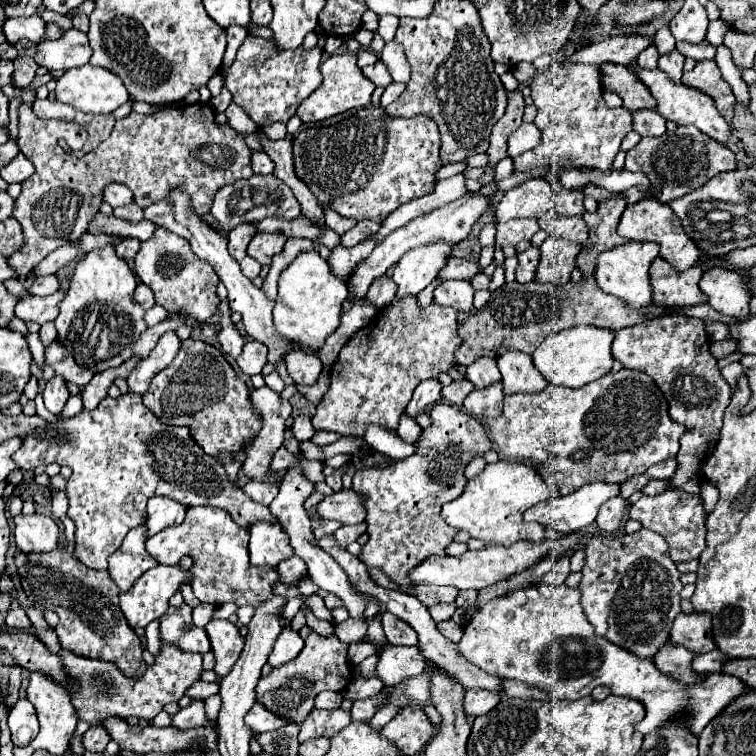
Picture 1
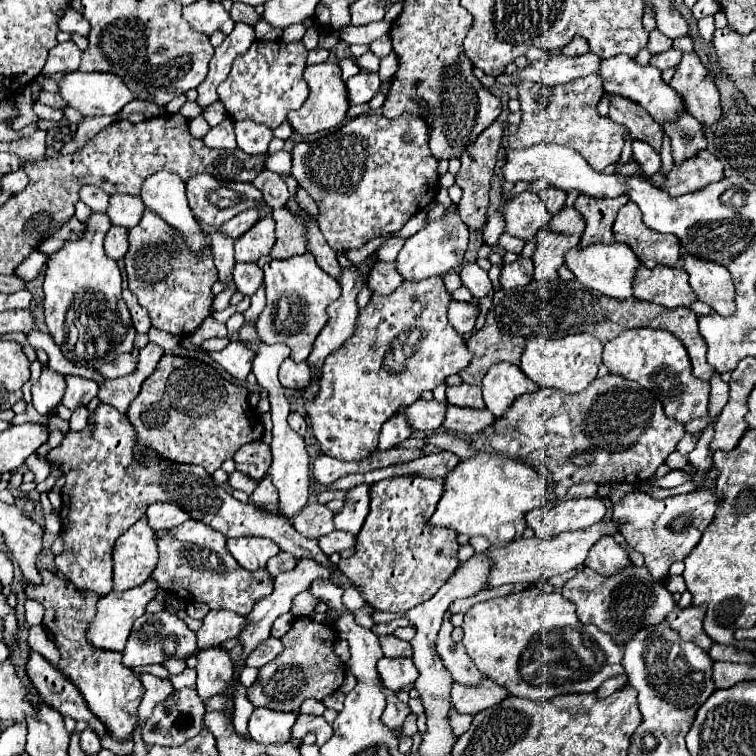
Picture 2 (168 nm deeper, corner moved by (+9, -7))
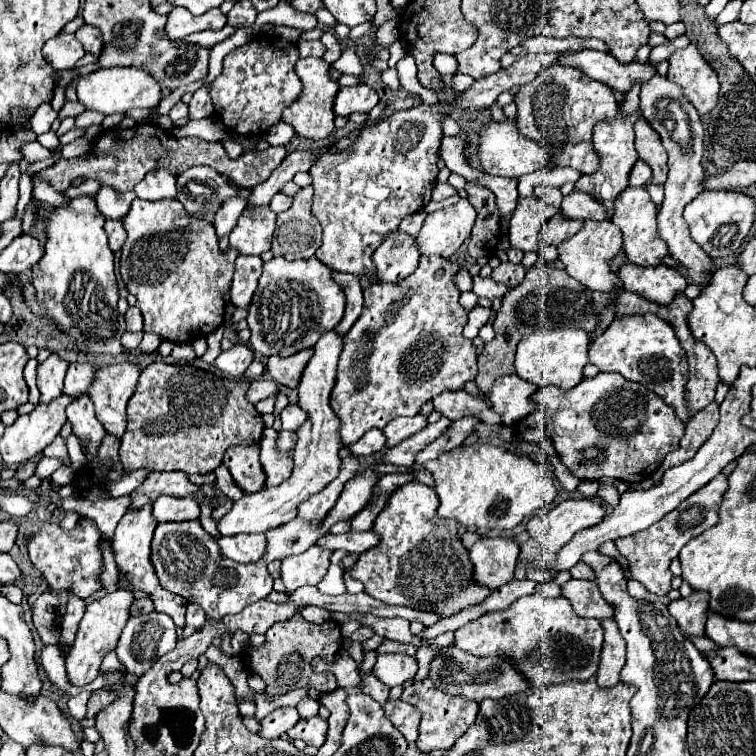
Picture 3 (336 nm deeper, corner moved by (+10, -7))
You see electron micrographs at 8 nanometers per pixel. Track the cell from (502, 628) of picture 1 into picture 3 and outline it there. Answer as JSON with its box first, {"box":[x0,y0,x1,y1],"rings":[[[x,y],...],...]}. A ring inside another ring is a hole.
{"box":[455,592,603,688],"rings":[[[543,592],[531,594],[531,596],[521,596],[515,600],[507,610],[501,612],[489,612],[479,616],[473,622],[467,622],[465,626],[455,630],[455,646],[475,654],[475,656],[503,656],[513,666],[517,672],[529,682],[531,688],[549,688],[553,684],[563,684],[563,682],[587,682],[593,678],[599,670],[599,660],[601,660],[601,650],[603,650],[603,628],[599,620],[589,620],[581,618],[573,612],[571,604],[567,598],[557,596],[557,598],[547,598]]]}

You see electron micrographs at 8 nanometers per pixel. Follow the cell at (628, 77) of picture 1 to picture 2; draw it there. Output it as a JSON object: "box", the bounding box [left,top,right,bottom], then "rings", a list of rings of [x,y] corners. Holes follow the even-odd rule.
{"box":[610,96,664,152],"rings":[[[612,96],[610,118],[626,126],[632,132],[634,140],[648,142],[656,152],[662,150],[662,138],[664,138],[662,126],[654,122],[650,114],[646,114],[646,110],[636,102],[630,102],[628,98],[622,98],[622,96]]]}

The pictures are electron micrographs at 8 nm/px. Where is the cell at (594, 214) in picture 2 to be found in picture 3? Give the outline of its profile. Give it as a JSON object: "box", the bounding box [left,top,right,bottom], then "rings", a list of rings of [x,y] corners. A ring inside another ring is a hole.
{"box":[575,112,639,202],"rings":[[[621,112],[617,114],[615,120],[611,122],[599,122],[593,130],[593,144],[595,144],[595,150],[601,158],[601,170],[597,170],[595,174],[587,174],[587,176],[581,176],[577,182],[575,182],[575,190],[577,192],[587,192],[589,196],[593,196],[597,202],[601,202],[601,196],[599,196],[599,190],[601,190],[601,184],[605,180],[609,180],[609,184],[613,186],[613,198],[617,198],[627,186],[629,186],[629,172],[631,168],[635,166],[635,162],[639,160],[637,152],[635,152],[635,146],[633,146],[633,140],[635,140],[635,134],[633,134],[633,124],[635,120],[639,118],[639,112],[635,116],[629,116],[629,118],[623,118]]]}

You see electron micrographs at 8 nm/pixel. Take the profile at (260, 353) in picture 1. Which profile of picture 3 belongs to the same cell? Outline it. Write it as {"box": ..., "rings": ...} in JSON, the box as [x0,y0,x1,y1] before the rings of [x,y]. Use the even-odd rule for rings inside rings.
{"box":[215,342,253,378],"rings":[[[237,342],[235,346],[231,346],[229,350],[221,350],[221,354],[215,358],[215,366],[235,378],[241,378],[243,372],[249,368],[249,364],[253,362],[253,350],[249,346],[245,346],[243,342]]]}

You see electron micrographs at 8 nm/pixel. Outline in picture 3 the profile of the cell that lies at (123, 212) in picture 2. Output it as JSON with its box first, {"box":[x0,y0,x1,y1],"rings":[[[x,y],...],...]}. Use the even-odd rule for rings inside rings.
{"box":[95,186,135,220],"rings":[[[101,186],[101,190],[95,196],[97,208],[105,218],[113,218],[113,220],[123,220],[127,216],[127,212],[131,210],[131,202],[135,200],[135,192],[117,192],[117,190],[109,190],[107,186]]]}

